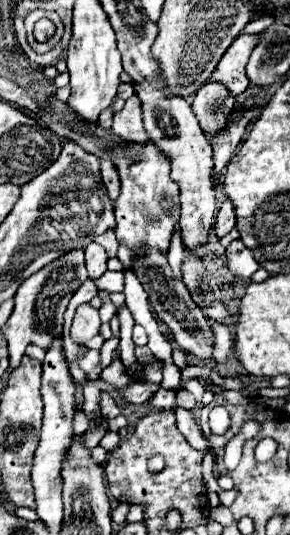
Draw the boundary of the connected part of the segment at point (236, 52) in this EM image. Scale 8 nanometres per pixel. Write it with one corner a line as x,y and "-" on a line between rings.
239,34
229,50
221,56
221,62
215,66
209,82
221,82
231,96
239,96
249,86
245,66
253,46
257,44
259,34

